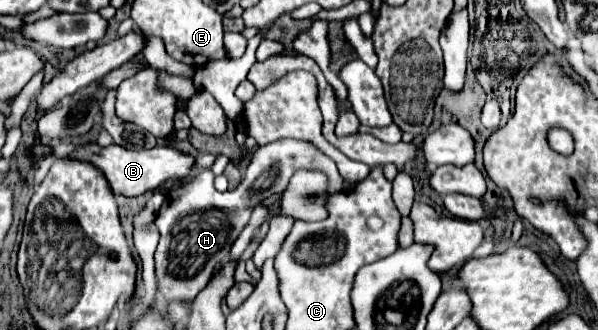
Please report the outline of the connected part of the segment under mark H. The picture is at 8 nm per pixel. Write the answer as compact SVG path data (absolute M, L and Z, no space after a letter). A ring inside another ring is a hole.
M277 139L251 153L247 175L235 191L219 193L213 187L213 173L203 169L183 183L175 185L161 205L155 219L155 227L161 233L155 251L155 271L159 295L165 301L187 301L191 303L197 293L209 283L213 267L229 257L229 249L241 229L247 225L253 207L257 207L267 197L279 197L289 179L299 169L323 171L327 175L327 193L339 193L343 189L343 177L339 175L335 163L321 153L313 143L301 139Z

